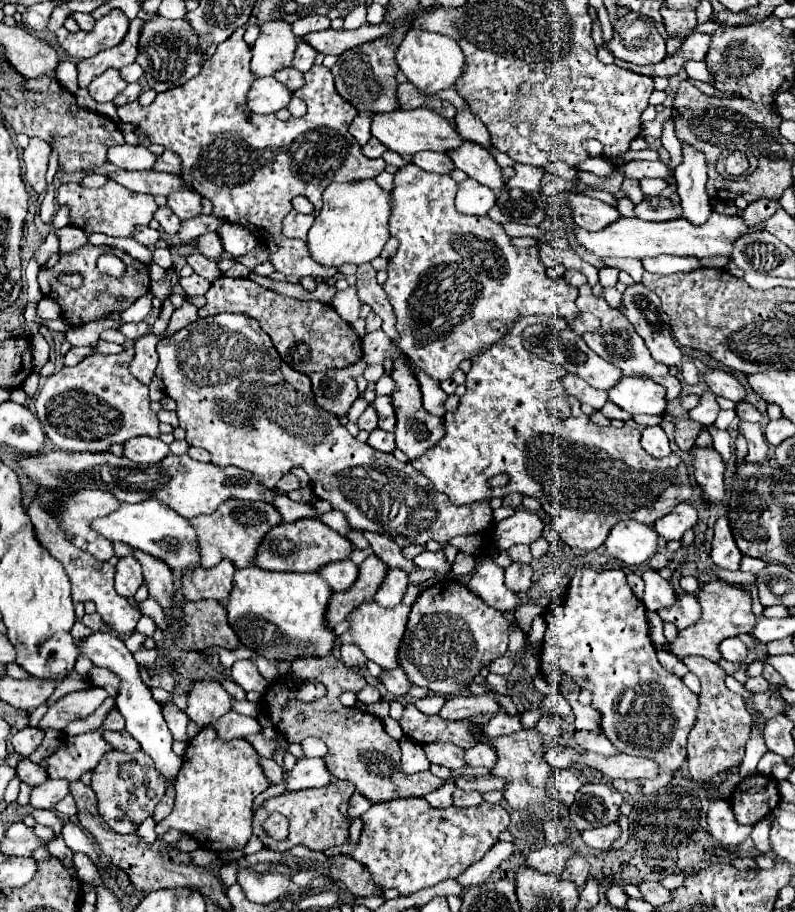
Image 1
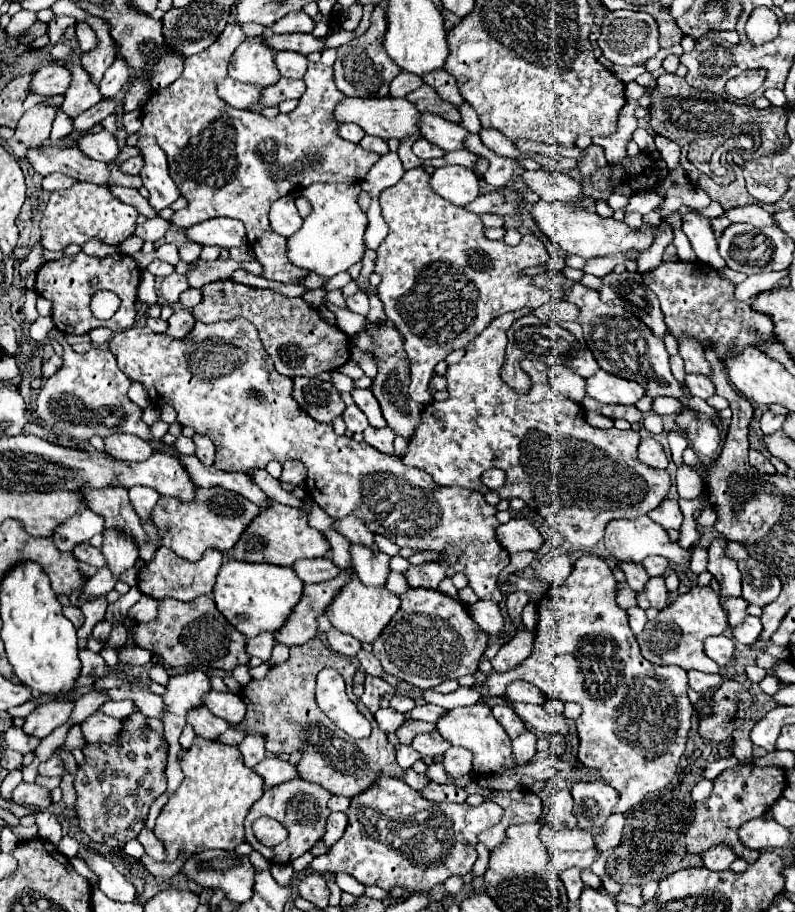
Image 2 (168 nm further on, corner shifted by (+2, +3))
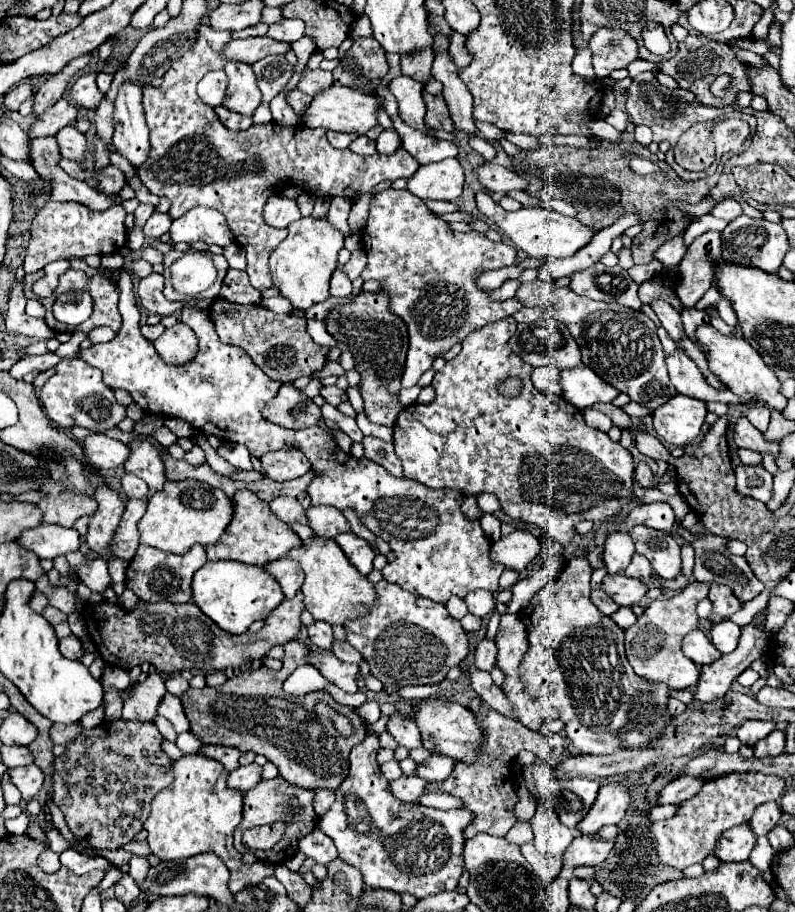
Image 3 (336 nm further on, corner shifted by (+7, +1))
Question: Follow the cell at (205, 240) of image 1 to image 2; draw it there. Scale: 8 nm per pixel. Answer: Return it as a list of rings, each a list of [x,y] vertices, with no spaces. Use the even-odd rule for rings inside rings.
[[[188,241],[188,243],[184,243],[184,245],[180,247],[180,259],[186,261],[186,263],[200,259],[200,253],[202,253],[202,245],[198,245],[198,243],[194,243],[194,241]]]

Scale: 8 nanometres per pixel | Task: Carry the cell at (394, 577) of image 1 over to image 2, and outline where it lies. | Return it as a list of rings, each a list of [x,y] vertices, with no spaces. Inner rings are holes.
[[[352,545],[352,567],[364,585],[384,587],[390,575],[390,555],[366,549],[364,545]]]

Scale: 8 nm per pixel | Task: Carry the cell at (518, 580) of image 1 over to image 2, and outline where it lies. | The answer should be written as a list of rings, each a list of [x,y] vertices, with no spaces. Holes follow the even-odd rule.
[[[514,591],[514,593],[508,593],[506,595],[506,607],[508,607],[508,613],[510,613],[510,617],[512,617],[512,621],[518,625],[518,627],[522,627],[522,623],[520,623],[520,613],[522,613],[522,609],[528,605],[528,593],[526,591]]]

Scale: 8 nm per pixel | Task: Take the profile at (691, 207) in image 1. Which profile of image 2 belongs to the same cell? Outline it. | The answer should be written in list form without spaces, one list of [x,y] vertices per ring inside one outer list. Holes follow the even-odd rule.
[[[690,211],[688,215],[682,217],[682,231],[686,233],[686,237],[692,243],[692,249],[696,251],[698,259],[714,269],[724,269],[726,263],[724,259],[718,255],[718,243],[716,243],[716,235],[710,227],[710,219]]]

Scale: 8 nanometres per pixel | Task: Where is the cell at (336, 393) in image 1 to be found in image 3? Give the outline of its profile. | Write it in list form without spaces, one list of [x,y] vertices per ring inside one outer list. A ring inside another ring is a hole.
[[[281,385],[277,397],[263,407],[261,415],[285,429],[305,429],[319,423],[321,409],[293,385]]]

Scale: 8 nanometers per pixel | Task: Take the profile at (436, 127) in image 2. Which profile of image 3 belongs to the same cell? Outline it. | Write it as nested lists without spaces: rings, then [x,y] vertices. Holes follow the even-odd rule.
[[[399,75],[391,81],[391,93],[395,95],[399,103],[399,115],[405,123],[409,123],[413,129],[427,131],[427,125],[423,123],[425,117],[425,101],[423,101],[423,85],[415,79],[409,79],[405,75]]]

